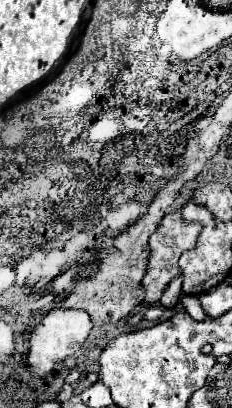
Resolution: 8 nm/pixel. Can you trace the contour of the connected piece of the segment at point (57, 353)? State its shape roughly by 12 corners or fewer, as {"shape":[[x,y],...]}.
{"shape":[[51,310],[29,332],[27,368],[47,378],[91,332],[83,310]]}

